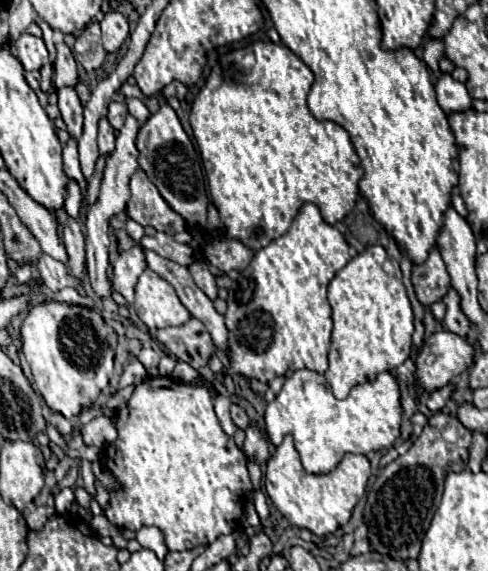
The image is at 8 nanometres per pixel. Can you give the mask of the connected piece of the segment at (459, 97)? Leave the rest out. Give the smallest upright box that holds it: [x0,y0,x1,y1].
[436,74,472,114]

